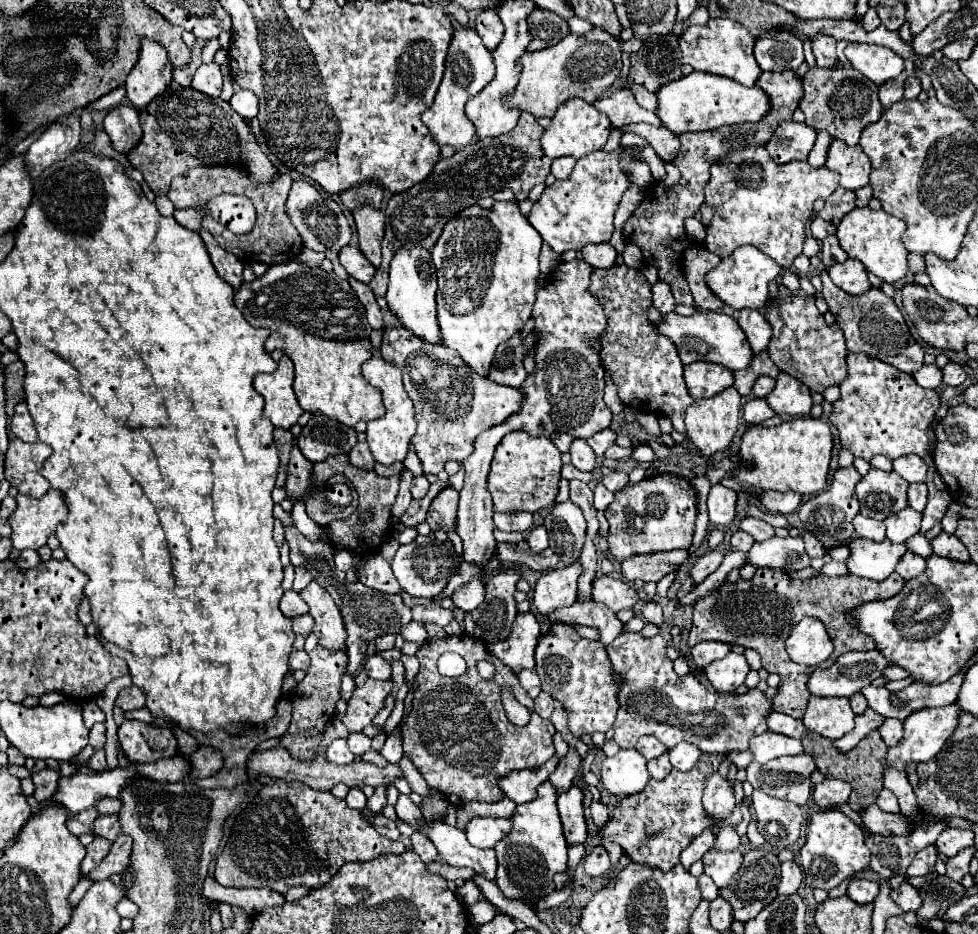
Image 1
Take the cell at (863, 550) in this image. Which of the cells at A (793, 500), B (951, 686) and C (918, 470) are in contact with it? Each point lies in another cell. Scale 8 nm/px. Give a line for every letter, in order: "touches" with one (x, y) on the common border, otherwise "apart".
A: apart
B: apart
C: apart

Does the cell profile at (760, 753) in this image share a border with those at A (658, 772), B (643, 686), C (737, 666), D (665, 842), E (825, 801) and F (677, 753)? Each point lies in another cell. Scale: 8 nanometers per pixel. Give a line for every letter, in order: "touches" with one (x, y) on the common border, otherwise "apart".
A: apart
B: touches (755, 735)
C: apart
D: apart
E: apart
F: apart

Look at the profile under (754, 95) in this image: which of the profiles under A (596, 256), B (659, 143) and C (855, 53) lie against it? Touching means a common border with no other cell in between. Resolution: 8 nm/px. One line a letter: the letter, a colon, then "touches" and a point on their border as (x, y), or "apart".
A: apart
B: touches (670, 131)
C: apart

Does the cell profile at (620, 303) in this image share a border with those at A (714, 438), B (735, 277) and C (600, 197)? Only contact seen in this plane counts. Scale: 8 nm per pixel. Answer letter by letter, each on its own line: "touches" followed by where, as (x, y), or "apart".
A: touches (684, 416)
B: apart
C: apart

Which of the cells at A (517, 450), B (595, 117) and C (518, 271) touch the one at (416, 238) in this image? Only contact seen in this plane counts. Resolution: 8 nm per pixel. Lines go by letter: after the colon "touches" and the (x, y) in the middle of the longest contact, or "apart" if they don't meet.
A: apart
B: touches (542, 147)
C: touches (448, 221)

